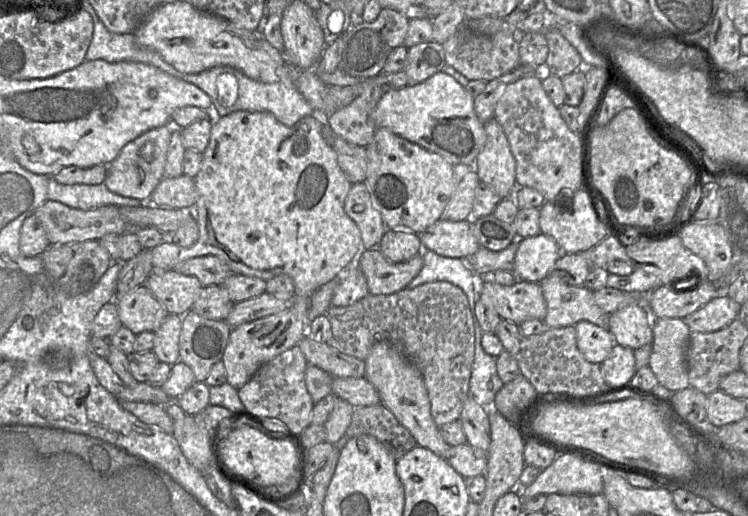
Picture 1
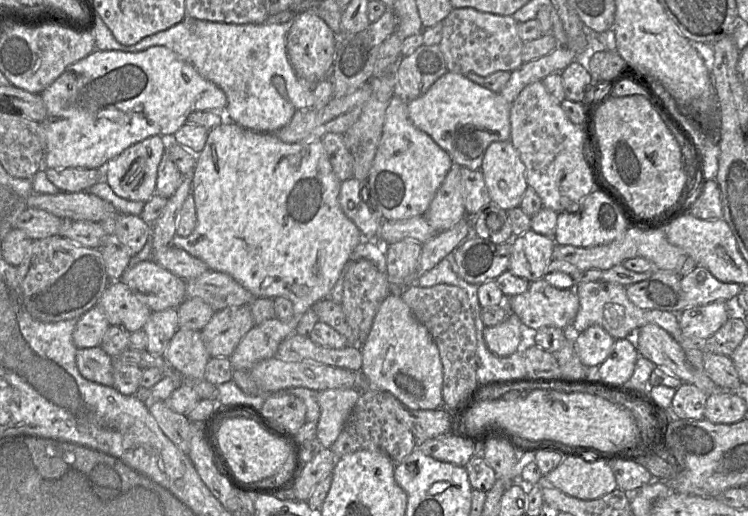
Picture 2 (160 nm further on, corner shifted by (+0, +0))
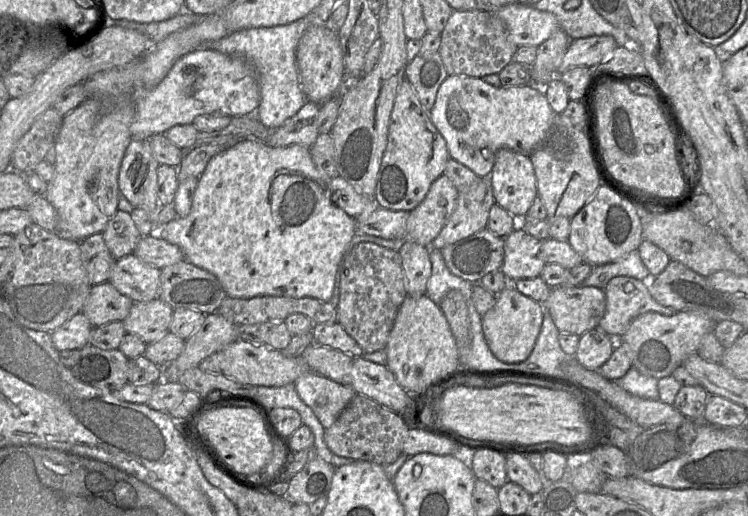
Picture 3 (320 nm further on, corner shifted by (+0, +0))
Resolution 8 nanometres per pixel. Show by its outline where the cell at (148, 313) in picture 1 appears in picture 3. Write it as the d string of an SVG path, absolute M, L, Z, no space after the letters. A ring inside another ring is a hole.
M108 281L91 287L82 313L94 328L114 321L122 322L133 303Z

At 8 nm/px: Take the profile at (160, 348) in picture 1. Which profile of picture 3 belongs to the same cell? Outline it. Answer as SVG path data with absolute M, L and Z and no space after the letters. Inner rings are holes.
M160 298L135 302L122 323L126 333L137 335L148 345L169 331L173 312L174 310Z

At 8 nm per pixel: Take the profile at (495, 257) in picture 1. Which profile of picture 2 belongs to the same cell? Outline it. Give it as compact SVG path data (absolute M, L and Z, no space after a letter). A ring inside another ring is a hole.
M470 235L449 256L452 270L464 281L480 285L508 271L511 241L500 245Z

